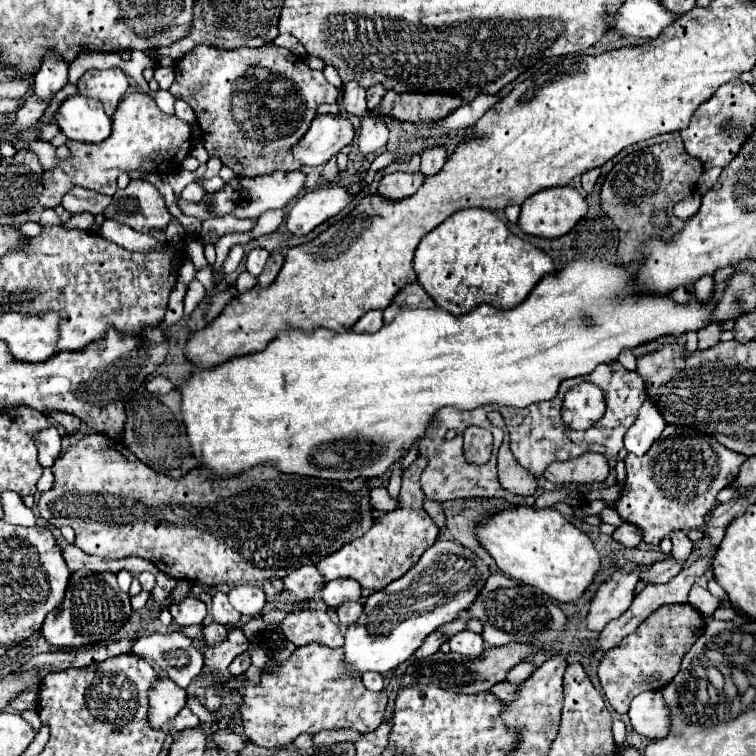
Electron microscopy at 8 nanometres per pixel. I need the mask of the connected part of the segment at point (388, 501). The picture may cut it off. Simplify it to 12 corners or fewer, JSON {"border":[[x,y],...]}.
{"border":[[385,487],[371,489],[371,507],[391,511],[397,499],[391,499]]}

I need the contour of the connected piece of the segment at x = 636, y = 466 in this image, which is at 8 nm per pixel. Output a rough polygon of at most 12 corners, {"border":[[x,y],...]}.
{"border":[[667,425],[615,509],[659,545],[703,527],[747,457]]}

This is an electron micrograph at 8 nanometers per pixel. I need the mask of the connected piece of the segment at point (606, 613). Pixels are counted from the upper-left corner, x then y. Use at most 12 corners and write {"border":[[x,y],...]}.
{"border":[[615,571],[587,615],[587,629],[601,631],[633,601],[639,571]]}

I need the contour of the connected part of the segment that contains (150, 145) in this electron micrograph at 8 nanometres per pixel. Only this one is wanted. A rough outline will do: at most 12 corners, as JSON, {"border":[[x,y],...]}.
{"border":[[151,95],[121,99],[103,143],[67,141],[39,205],[75,185],[117,191],[117,173],[173,173],[191,129]]}

